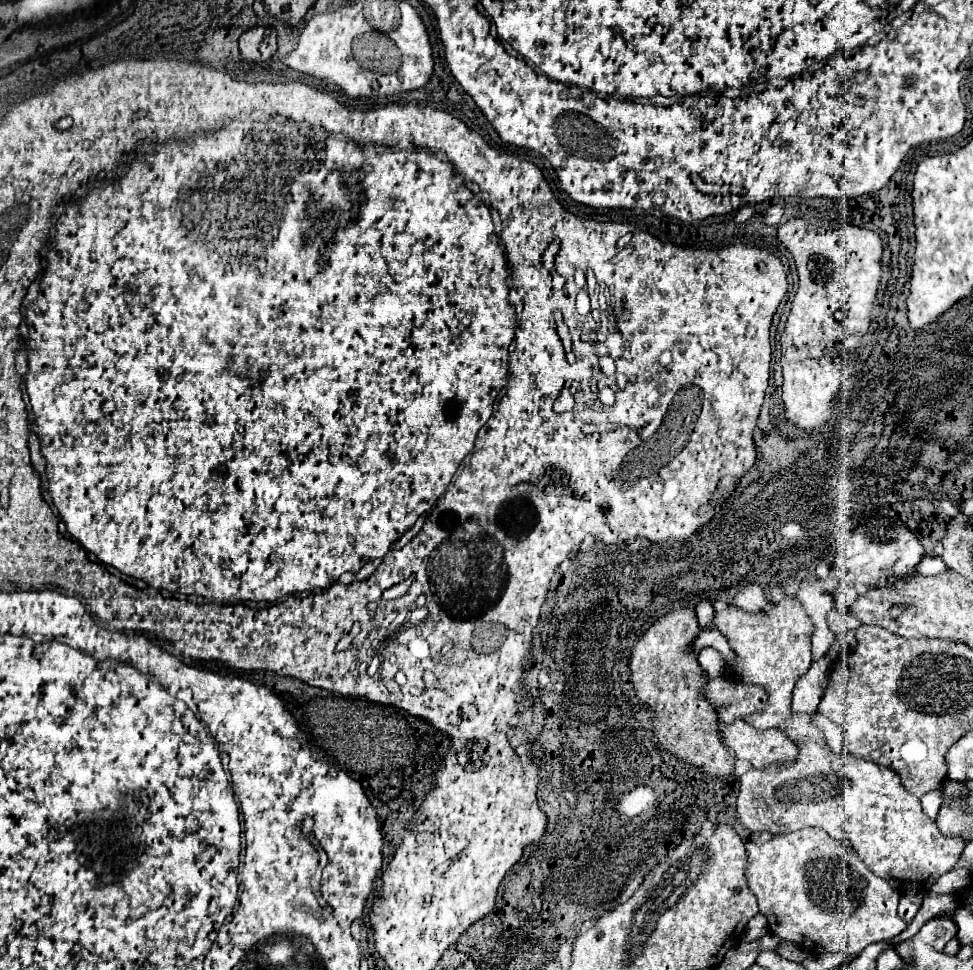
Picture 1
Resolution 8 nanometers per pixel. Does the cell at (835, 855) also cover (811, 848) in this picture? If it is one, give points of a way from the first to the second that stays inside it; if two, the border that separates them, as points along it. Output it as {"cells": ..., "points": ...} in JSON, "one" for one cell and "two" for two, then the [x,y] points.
{"cells":"one","points":[[822,845]]}

